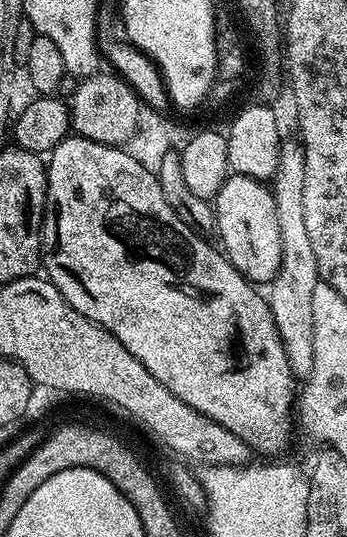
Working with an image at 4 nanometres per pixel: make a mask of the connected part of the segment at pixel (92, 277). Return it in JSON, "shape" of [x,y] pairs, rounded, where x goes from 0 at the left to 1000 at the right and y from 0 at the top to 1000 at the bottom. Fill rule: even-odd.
{"shape":[[[199,248],[173,268],[135,291],[138,313],[138,374],[133,380],[133,406],[115,439],[115,464],[121,469],[121,505],[141,527],[153,527],[190,553],[190,561],[236,590],[268,594],[288,609],[303,609],[421,687],[432,687],[441,702],[455,702],[513,747],[548,754],[571,769],[591,773],[605,784],[640,791],[674,814],[686,814],[729,842],[749,851],[807,851],[841,818],[841,765],[847,773],[847,736],[841,743],[841,719],[859,713],[844,698],[836,672],[827,670],[824,650],[816,646],[813,628],[804,626],[793,605],[790,587],[781,583],[775,559],[746,549],[741,536],[703,518],[686,501],[663,488],[643,466],[608,460],[591,439],[565,425],[542,421],[504,400],[501,389],[478,378],[470,367],[467,345],[452,333],[447,317],[427,318],[354,272],[285,268],[282,263],[254,261],[236,251]]]}

